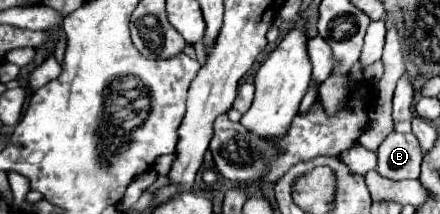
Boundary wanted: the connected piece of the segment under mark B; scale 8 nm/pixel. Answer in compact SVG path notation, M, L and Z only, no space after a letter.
M389 133L377 149L377 173L387 179L419 179L423 151L413 133Z

